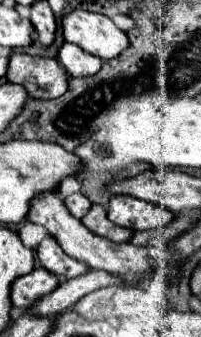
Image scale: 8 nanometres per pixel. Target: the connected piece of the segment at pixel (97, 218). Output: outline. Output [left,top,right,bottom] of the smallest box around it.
[81,205,133,243]

